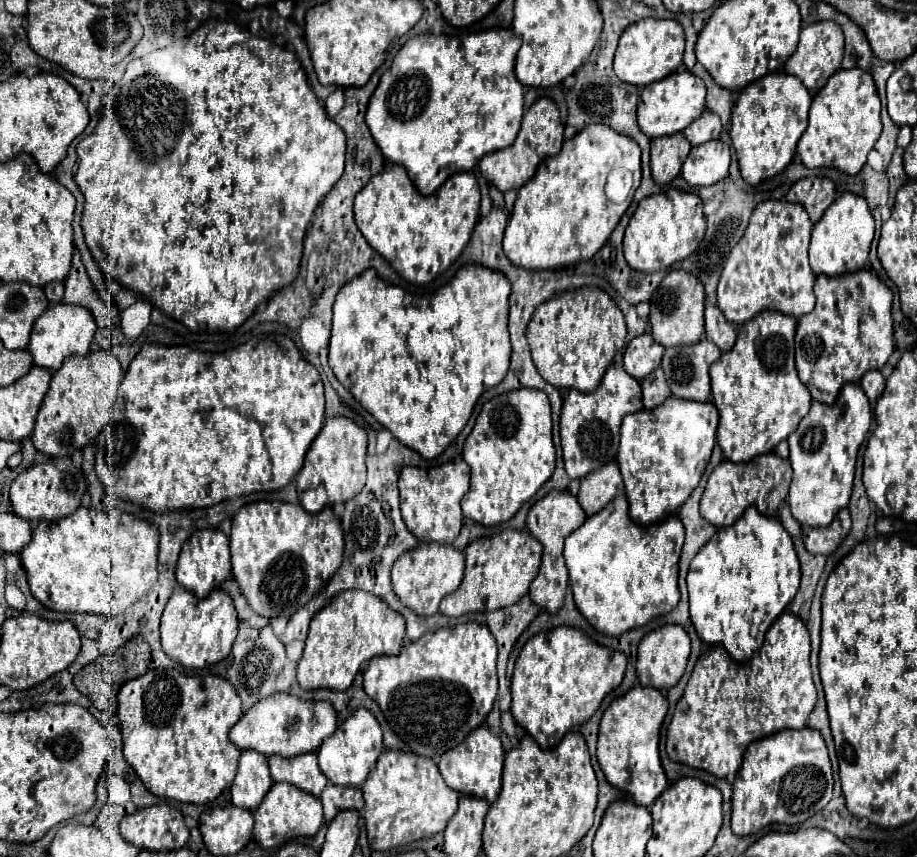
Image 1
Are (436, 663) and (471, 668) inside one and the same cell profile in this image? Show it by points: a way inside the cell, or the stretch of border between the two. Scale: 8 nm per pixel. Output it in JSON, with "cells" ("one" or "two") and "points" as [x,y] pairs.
{"cells":"one","points":[[459,668],[463,678],[472,669]]}

